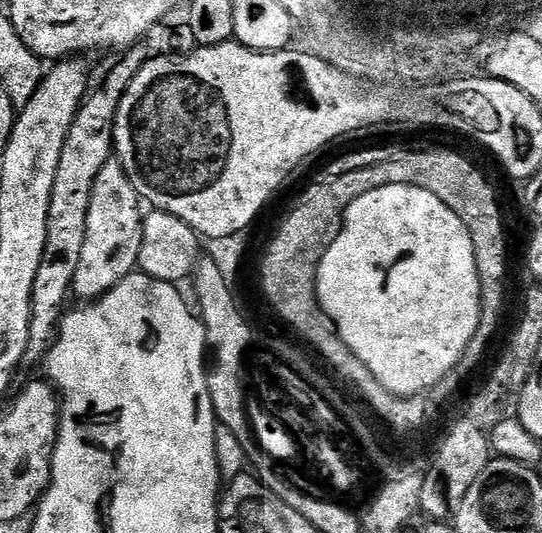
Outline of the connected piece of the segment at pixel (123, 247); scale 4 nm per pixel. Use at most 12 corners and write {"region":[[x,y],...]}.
{"region":[[102,164],[72,294],[104,297],[137,269],[140,193]]}

